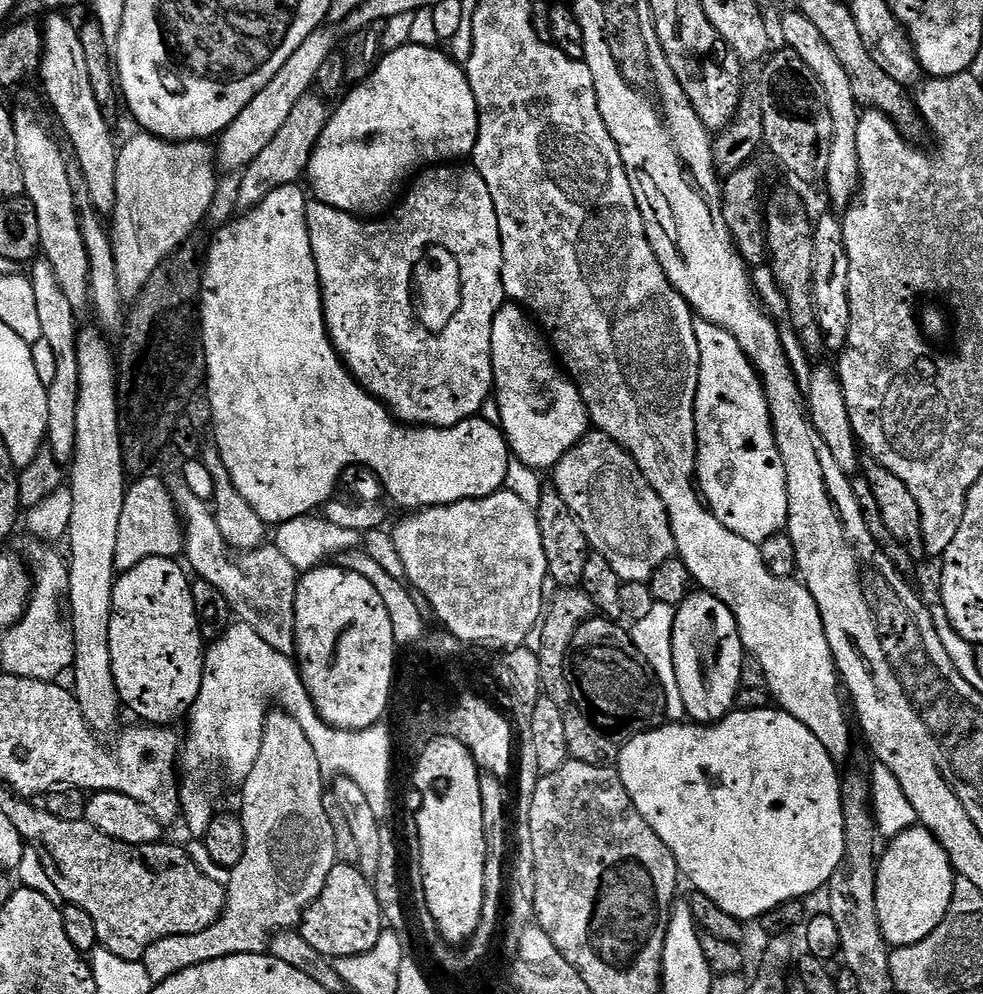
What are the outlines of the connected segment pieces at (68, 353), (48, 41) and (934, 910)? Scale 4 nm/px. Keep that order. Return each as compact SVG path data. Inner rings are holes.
M40 258L31 265L30 279L34 286L34 299L38 309L39 339L50 342L56 359L56 377L50 382L47 397L47 413L49 415L46 439L47 449L63 466L71 465L72 455L76 453L78 438L78 398L80 397L80 371L78 370L78 314L73 311L66 294L62 294L62 286L58 286L58 277L54 274L54 266Z
M52 14L43 21L44 57L40 63L38 80L44 83L48 104L56 111L56 120L72 143L76 155L75 167L84 175L87 203L101 217L111 217L118 198L118 140L112 137L105 109L98 106L94 90L90 87L90 73L86 66L86 50L82 50L79 27L67 20L67 15Z
M917 826L904 832L903 835L896 837L887 845L888 849L883 849L882 855L879 857L876 866L876 905L878 906L878 926L882 930L884 935L884 941L887 942L893 949L905 948L906 946L914 946L918 942L922 942L926 939L934 929L941 924L946 918L946 914L950 910L950 898L952 897L952 885L954 883L954 869L950 861L948 861L948 855L944 853L944 848L940 843L932 837L932 833L923 826Z

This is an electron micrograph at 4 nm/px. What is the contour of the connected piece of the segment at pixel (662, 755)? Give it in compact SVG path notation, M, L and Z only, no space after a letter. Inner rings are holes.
M769 706L762 710L741 712L733 710L722 720L707 726L695 722L668 722L663 728L655 728L653 732L643 732L631 737L621 747L618 771L622 778L622 786L626 786L626 794L638 806L638 814L650 822L650 830L662 838L664 845L674 854L677 866L680 867L681 877L689 880L695 891L706 894L706 898L713 900L718 907L726 910L734 919L741 922L756 922L760 916L774 911L781 904L791 900L808 898L811 892L816 892L827 885L828 879L834 874L838 862L842 862L844 853L844 823L842 822L842 802L840 801L840 786L842 776L836 773L837 761L826 754L826 746L783 710Z

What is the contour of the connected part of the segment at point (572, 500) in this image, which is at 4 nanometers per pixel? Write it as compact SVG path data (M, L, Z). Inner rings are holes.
M589 431L558 461L554 475L554 487L582 526L591 551L610 562L621 582L646 584L662 562L676 556L674 534L662 498L654 494L629 452L606 433Z

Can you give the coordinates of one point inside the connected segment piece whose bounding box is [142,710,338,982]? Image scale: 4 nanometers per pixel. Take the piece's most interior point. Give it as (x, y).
(290, 851)

